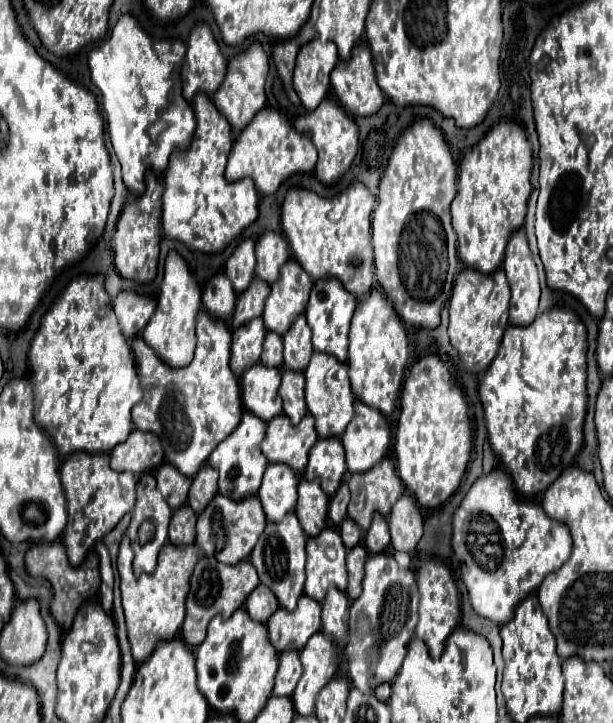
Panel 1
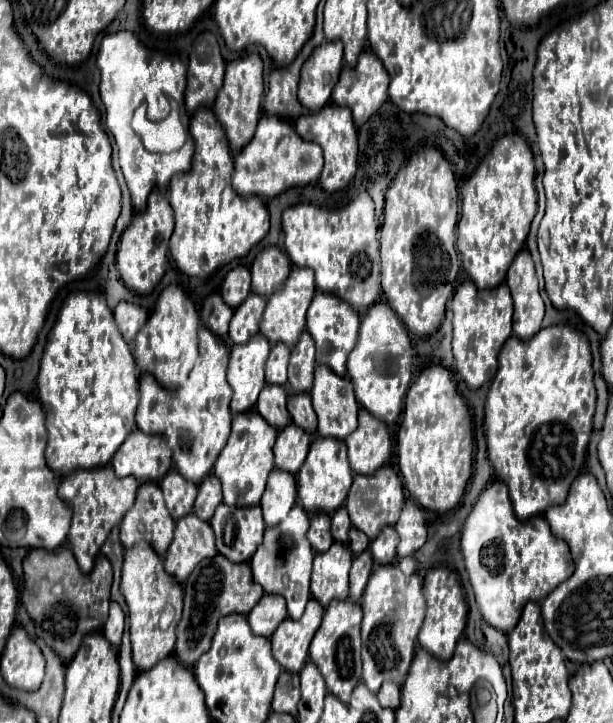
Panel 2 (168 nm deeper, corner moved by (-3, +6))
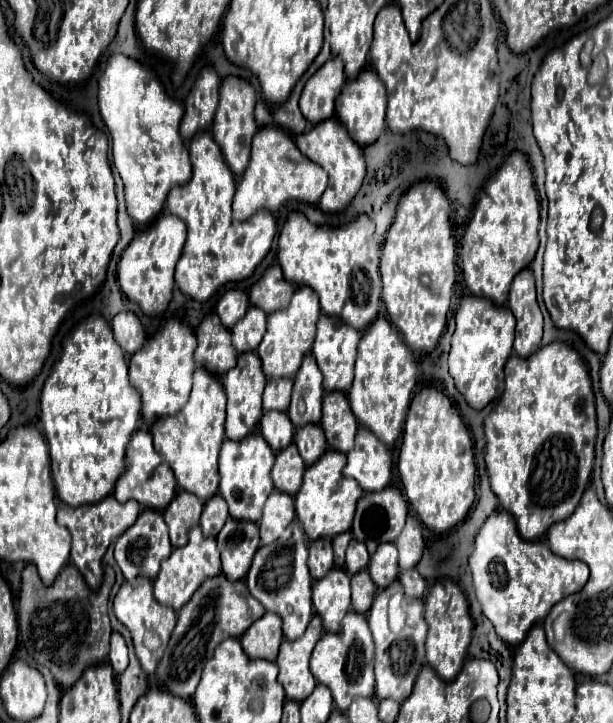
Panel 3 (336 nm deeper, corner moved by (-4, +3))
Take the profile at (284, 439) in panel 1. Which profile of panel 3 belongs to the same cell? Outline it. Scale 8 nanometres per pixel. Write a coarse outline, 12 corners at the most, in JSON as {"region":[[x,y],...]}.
{"region":[[296,445],[276,453],[274,487],[294,495],[304,465]]}

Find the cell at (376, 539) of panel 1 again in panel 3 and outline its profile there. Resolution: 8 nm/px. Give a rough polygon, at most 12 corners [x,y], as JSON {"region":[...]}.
{"region":[[382,543],[370,557],[372,581],[384,589],[398,577],[398,551]]}

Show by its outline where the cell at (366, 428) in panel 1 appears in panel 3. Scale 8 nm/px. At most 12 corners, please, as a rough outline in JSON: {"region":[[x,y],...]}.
{"region":[[358,429],[344,475],[362,491],[390,483],[390,449]]}

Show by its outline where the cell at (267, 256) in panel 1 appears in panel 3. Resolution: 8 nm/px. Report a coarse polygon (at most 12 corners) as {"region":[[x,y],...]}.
{"region":[[280,265],[268,267],[250,289],[252,305],[272,313],[294,285]]}

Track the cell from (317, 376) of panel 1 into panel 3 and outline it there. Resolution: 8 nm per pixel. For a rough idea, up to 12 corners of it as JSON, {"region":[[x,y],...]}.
{"region":[[340,391],[322,399],[328,447],[348,453],[358,421]]}

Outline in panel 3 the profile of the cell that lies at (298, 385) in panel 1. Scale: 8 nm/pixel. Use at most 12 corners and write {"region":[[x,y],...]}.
{"region":[[318,423],[296,429],[294,443],[306,465],[328,447]]}

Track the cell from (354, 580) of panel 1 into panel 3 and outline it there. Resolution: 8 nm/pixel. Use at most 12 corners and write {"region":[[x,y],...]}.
{"region":[[368,571],[352,575],[352,609],[366,613],[376,595]]}

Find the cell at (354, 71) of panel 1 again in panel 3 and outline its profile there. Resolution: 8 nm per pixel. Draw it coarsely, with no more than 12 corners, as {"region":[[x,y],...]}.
{"region":[[374,69],[348,81],[336,117],[358,145],[386,129],[386,89]]}

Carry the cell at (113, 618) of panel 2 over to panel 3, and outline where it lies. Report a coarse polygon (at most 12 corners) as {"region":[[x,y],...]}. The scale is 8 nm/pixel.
{"region":[[112,633],[108,661],[116,675],[128,665],[126,641]]}

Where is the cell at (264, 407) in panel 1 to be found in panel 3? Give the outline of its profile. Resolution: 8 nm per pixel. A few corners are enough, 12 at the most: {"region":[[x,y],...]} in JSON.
{"region":[[266,411],[260,433],[274,451],[292,443],[294,425],[284,411]]}

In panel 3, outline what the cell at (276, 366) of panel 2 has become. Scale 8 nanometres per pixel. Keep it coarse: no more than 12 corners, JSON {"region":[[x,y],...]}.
{"region":[[270,377],[264,409],[286,411],[292,379]]}

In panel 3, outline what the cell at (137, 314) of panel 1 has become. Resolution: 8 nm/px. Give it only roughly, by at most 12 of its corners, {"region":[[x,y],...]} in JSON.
{"region":[[132,311],[112,319],[114,339],[128,355],[146,339]]}

